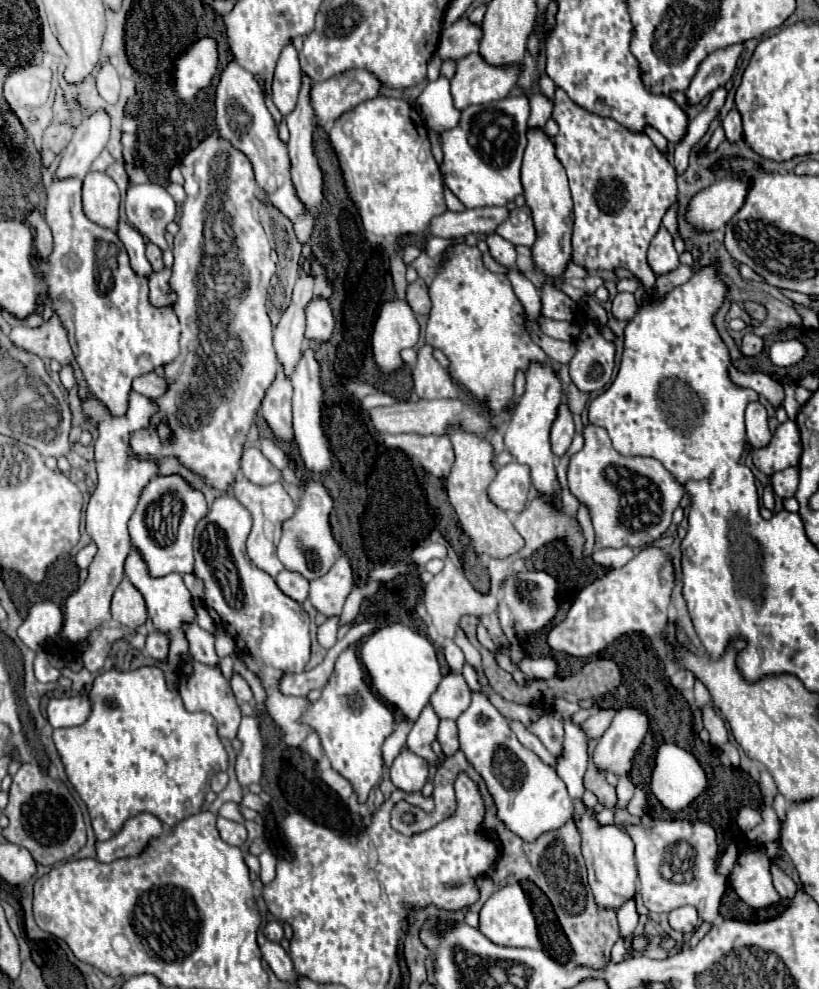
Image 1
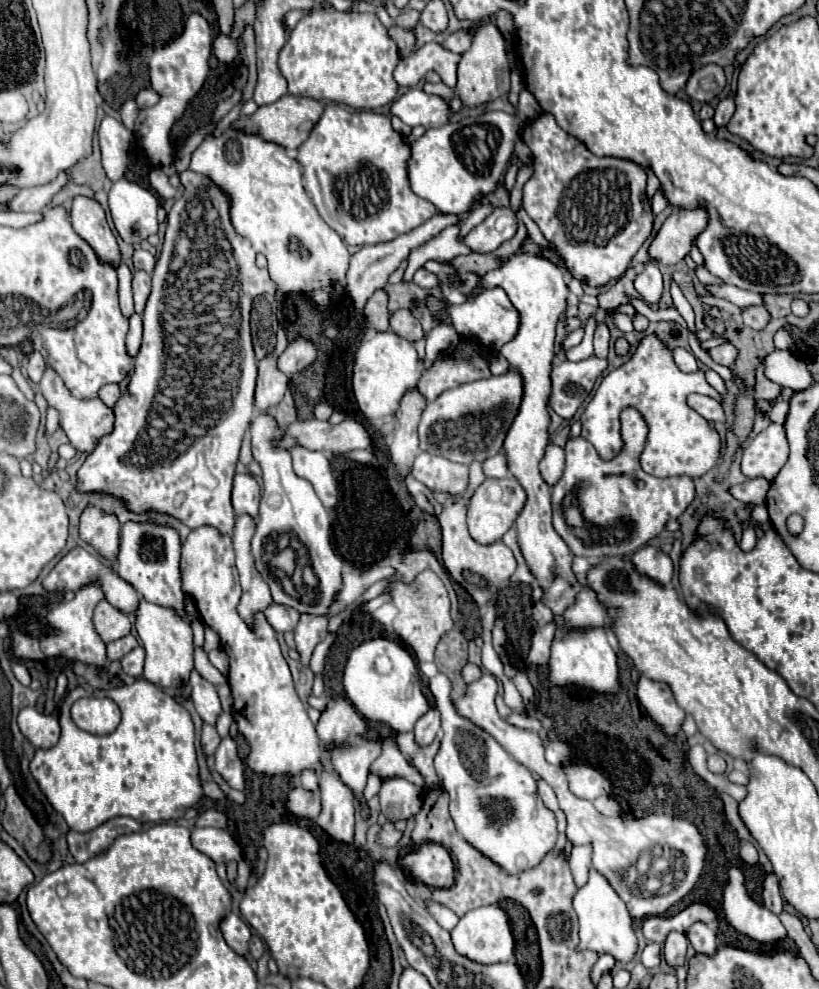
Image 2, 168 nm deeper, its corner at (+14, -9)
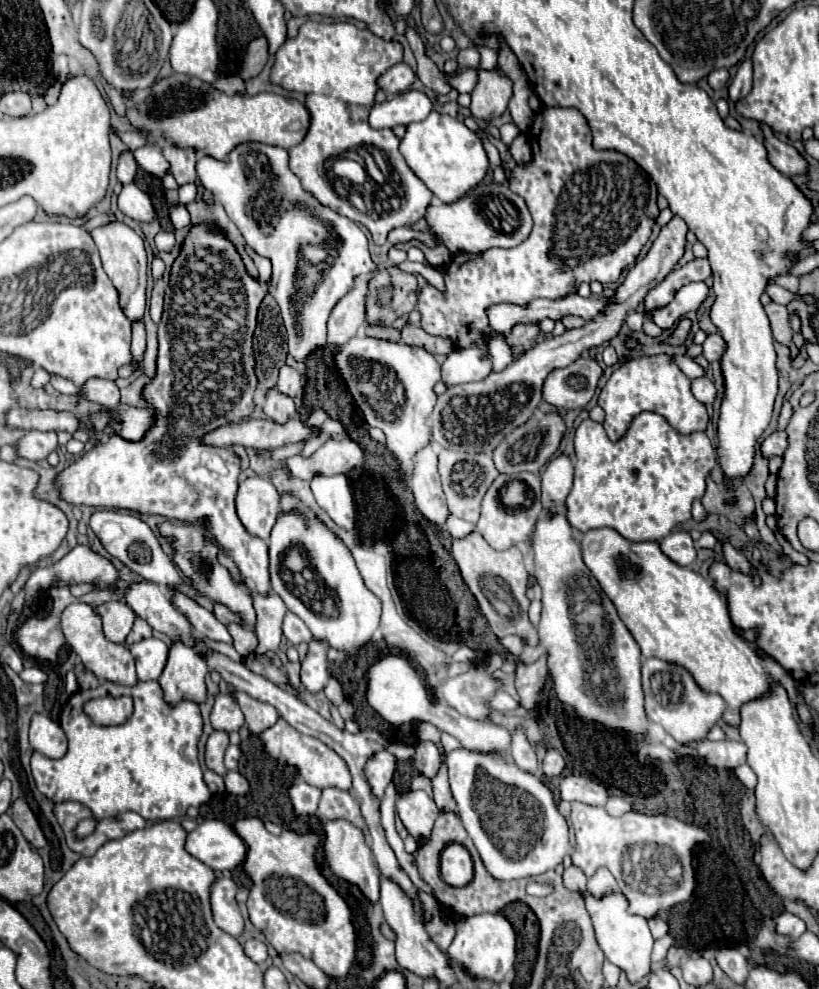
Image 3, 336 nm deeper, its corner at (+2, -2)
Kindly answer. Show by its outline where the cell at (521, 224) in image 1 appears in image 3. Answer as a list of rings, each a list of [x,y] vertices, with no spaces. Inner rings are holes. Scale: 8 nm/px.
[[[478,183],[468,193],[452,203],[430,203],[426,209],[426,223],[430,233],[450,253],[482,253],[492,247],[516,247],[528,239],[532,231],[532,217],[526,201],[512,193],[504,183]]]

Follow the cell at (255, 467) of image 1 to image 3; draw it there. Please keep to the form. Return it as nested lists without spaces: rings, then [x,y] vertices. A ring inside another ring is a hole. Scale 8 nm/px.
[[[262,477],[242,481],[236,493],[236,513],[250,535],[268,541],[278,517],[278,491]]]

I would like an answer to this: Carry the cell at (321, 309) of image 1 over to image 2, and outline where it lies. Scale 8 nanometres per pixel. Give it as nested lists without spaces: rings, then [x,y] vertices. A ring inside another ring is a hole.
[[[296,336],[288,342],[288,348],[278,358],[278,368],[286,374],[296,374],[304,368],[308,368],[318,356],[316,344],[306,336]]]

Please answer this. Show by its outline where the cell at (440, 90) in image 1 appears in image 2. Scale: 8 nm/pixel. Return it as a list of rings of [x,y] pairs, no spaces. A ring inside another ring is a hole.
[[[426,82],[426,84],[424,84],[424,92],[428,92],[428,94],[440,94],[440,96],[444,96],[444,98],[450,98],[450,96],[454,94],[454,90],[452,90],[452,88],[446,88],[442,82],[438,82],[438,84]]]

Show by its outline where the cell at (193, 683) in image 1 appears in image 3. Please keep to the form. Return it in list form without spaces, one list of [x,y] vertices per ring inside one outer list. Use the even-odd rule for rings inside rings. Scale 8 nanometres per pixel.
[[[214,731],[208,741],[206,741],[206,751],[204,751],[204,763],[208,769],[218,773],[220,777],[226,775],[224,767],[224,751],[228,747],[228,735],[224,731]]]

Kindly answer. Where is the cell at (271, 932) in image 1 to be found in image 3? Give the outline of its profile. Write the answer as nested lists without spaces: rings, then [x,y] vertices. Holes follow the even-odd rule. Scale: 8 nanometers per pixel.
[[[248,939],[248,941],[242,945],[242,949],[244,949],[244,953],[246,953],[254,963],[262,963],[262,961],[268,959],[268,949],[266,949],[266,945],[264,945],[262,941],[258,941],[258,939]]]

